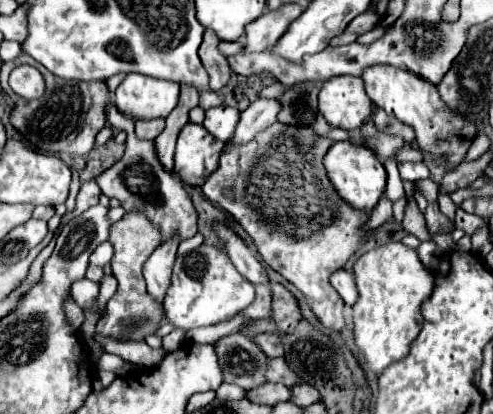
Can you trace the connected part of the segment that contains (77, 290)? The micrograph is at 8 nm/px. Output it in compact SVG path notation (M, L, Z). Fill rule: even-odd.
M87 278L72 284L72 299L74 299L82 309L94 309L98 293L99 283Z

